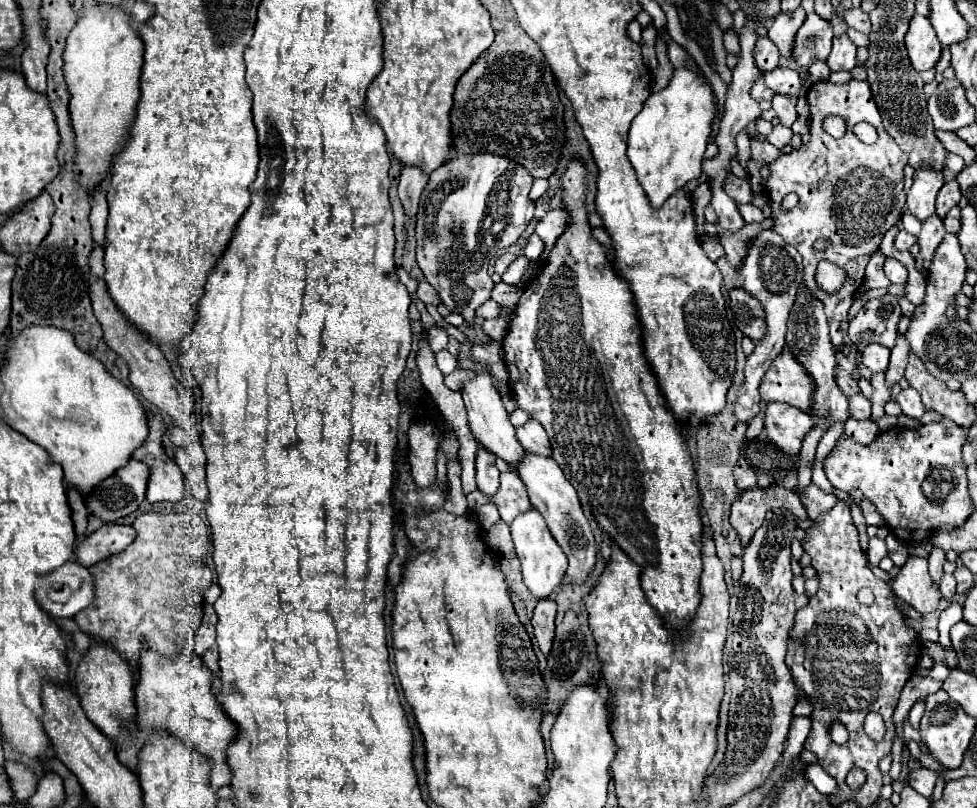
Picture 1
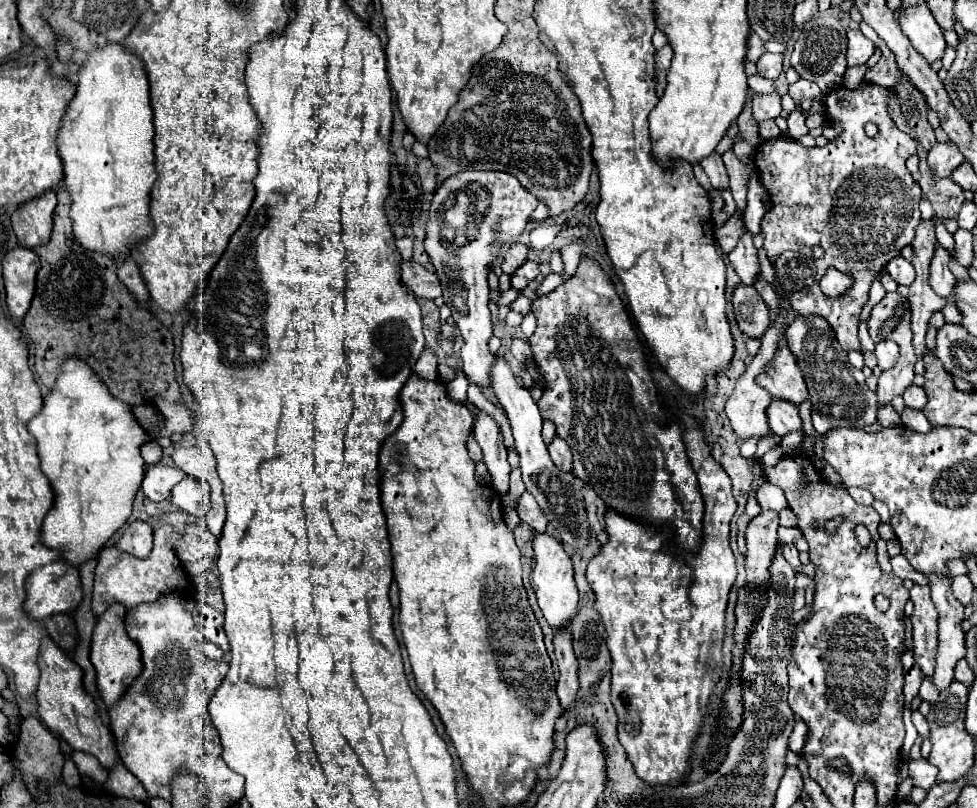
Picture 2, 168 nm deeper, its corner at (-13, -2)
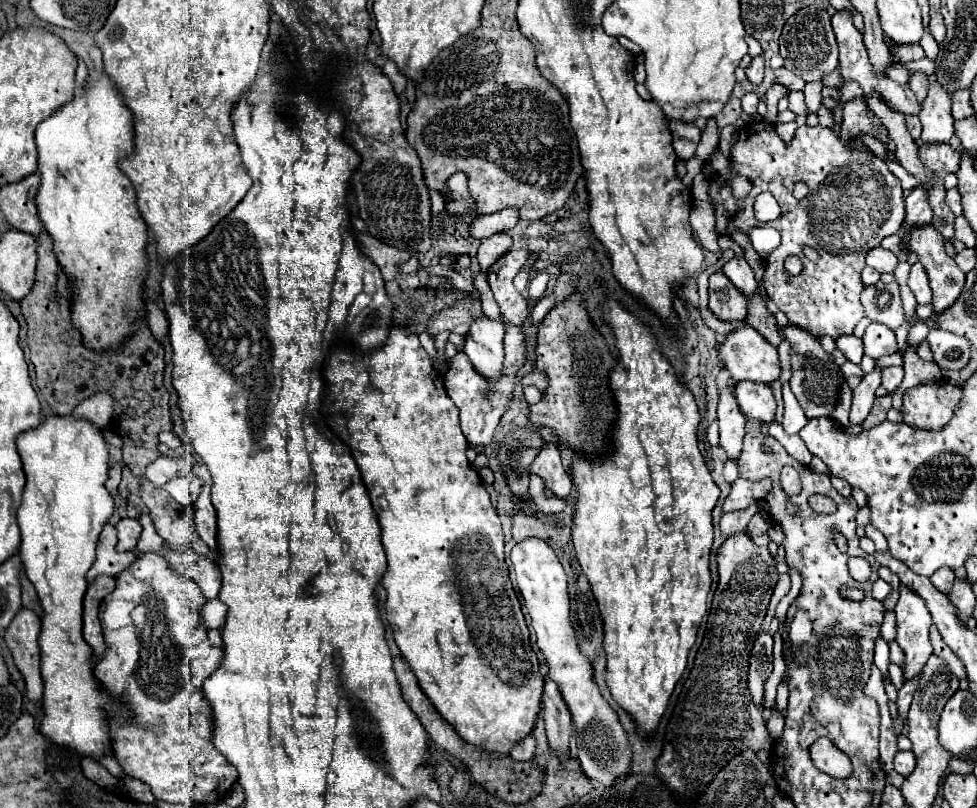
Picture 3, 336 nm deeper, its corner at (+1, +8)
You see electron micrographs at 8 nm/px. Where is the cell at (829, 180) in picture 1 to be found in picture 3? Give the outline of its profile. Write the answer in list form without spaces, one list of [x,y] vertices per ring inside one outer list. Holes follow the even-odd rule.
[[[853,98],[845,104],[845,114],[841,122],[841,138],[833,134],[831,128],[797,128],[797,134],[793,138],[791,146],[785,146],[781,138],[775,132],[775,126],[759,120],[759,122],[749,122],[739,130],[737,142],[731,146],[731,164],[729,168],[735,170],[737,174],[745,176],[751,180],[753,188],[745,198],[735,198],[729,200],[729,180],[725,176],[715,176],[709,180],[709,198],[713,202],[715,210],[715,232],[719,236],[731,238],[735,232],[749,234],[751,228],[755,226],[773,226],[781,234],[781,244],[775,248],[767,260],[767,272],[765,272],[765,288],[769,298],[777,304],[777,308],[789,318],[789,322],[801,330],[811,332],[813,336],[841,336],[841,334],[853,334],[853,328],[859,324],[859,320],[865,316],[863,306],[859,302],[859,294],[863,290],[861,284],[861,268],[865,266],[865,256],[871,248],[879,246],[885,236],[891,236],[899,232],[903,220],[905,220],[905,200],[903,200],[903,190],[901,182],[889,172],[887,164],[873,156],[871,152],[857,152],[847,146],[847,140],[855,138],[859,132],[871,134],[875,138],[883,138],[887,142],[887,132],[881,128],[881,122],[877,116],[867,108],[863,98]],[[795,182],[805,182],[809,186],[809,194],[797,202],[791,194]],[[769,190],[775,200],[781,206],[781,216],[773,222],[759,222],[753,216],[753,200],[757,194]],[[803,246],[811,246],[817,250],[819,260],[811,262],[803,254]],[[789,254],[797,254],[803,262],[803,270],[799,276],[789,276],[783,268],[783,260]]]

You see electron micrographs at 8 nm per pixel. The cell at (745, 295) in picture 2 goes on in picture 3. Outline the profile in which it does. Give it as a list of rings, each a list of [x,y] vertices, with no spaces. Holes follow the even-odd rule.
[[[723,272],[709,276],[709,310],[725,322],[741,322],[747,316],[745,296],[729,284]]]

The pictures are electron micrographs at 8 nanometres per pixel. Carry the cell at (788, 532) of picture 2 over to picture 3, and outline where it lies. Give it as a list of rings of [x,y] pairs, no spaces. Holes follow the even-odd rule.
[[[757,512],[757,514],[751,518],[751,522],[749,522],[749,528],[747,528],[749,536],[767,534],[767,530],[769,530],[769,518],[767,518],[763,512]]]

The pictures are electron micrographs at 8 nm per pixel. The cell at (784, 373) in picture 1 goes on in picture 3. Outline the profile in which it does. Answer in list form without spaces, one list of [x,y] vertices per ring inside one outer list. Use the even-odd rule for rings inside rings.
[[[741,326],[725,336],[719,344],[719,358],[733,380],[751,380],[769,384],[779,378],[779,356],[755,328]]]

